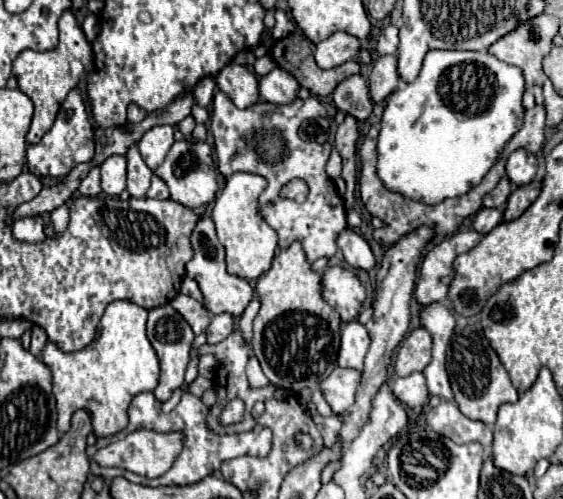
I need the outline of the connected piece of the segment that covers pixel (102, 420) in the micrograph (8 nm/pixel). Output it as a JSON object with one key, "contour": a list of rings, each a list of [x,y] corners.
{"contour":[[[118,300],[106,308],[102,320],[98,324],[94,342],[90,346],[86,346],[84,350],[64,354],[50,342],[44,346],[42,362],[54,374],[54,396],[56,396],[56,404],[58,404],[58,430],[62,434],[68,432],[72,414],[82,408],[92,416],[92,428],[94,428],[96,438],[114,436],[120,430],[124,430],[124,426],[128,426],[128,406],[130,406],[132,398],[142,392],[152,392],[158,386],[160,364],[158,364],[156,352],[152,350],[152,344],[148,342],[148,336],[146,336],[146,316],[148,316],[148,312],[144,308],[140,308],[132,302]]]}

